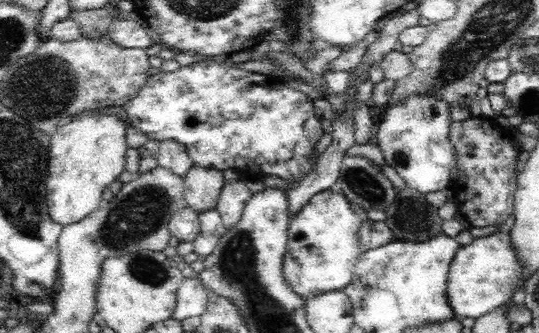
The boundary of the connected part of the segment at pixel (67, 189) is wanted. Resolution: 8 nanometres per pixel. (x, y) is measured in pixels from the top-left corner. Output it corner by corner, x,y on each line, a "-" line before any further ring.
101,109
85,110
73,116
72,121
50,136
46,210
50,219
63,227
81,222
87,214
95,212
103,203
103,190
125,170
129,123
116,115
102,115

